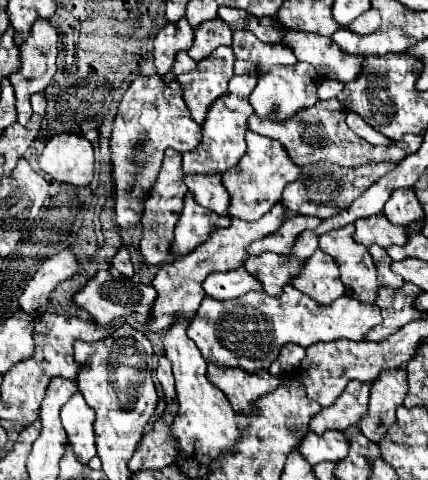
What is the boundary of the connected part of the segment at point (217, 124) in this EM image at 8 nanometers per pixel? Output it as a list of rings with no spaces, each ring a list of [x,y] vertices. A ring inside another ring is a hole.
[[[234,75],[228,83],[228,91],[212,103],[208,109],[206,121],[202,125],[202,143],[196,151],[184,155],[182,167],[186,175],[216,175],[232,169],[244,155],[246,155],[246,141],[244,135],[248,131],[248,117],[254,115],[254,107],[248,101],[252,87],[256,87],[256,77],[252,75]]]

